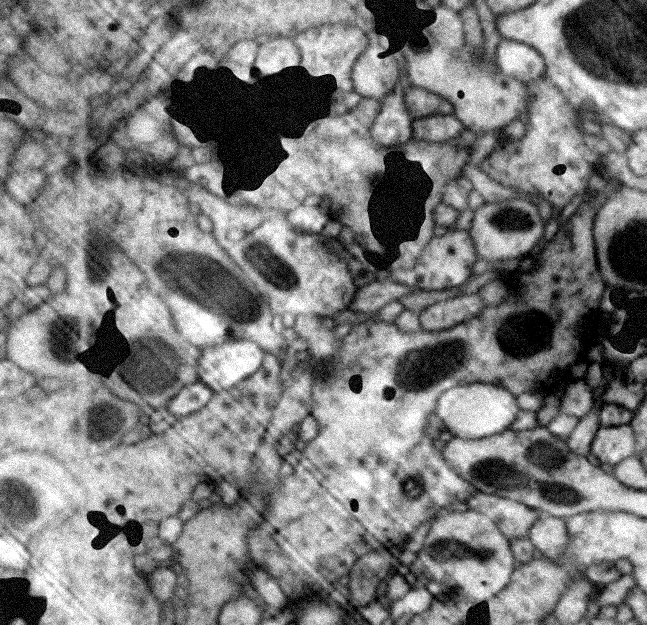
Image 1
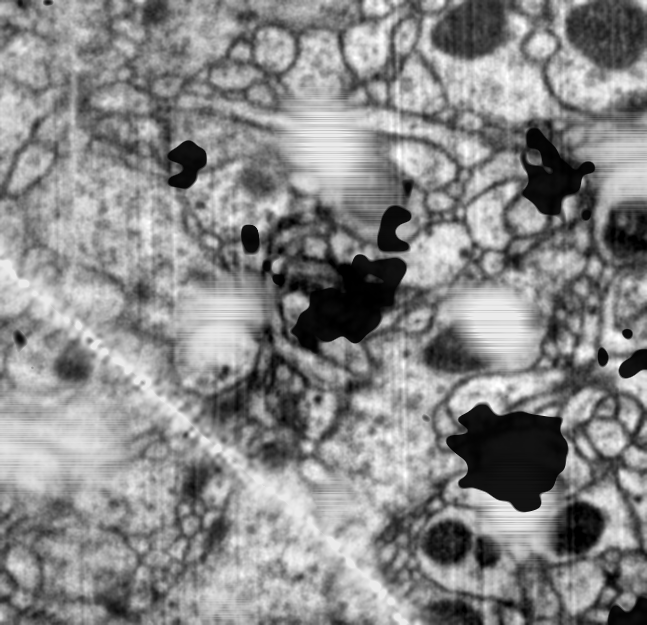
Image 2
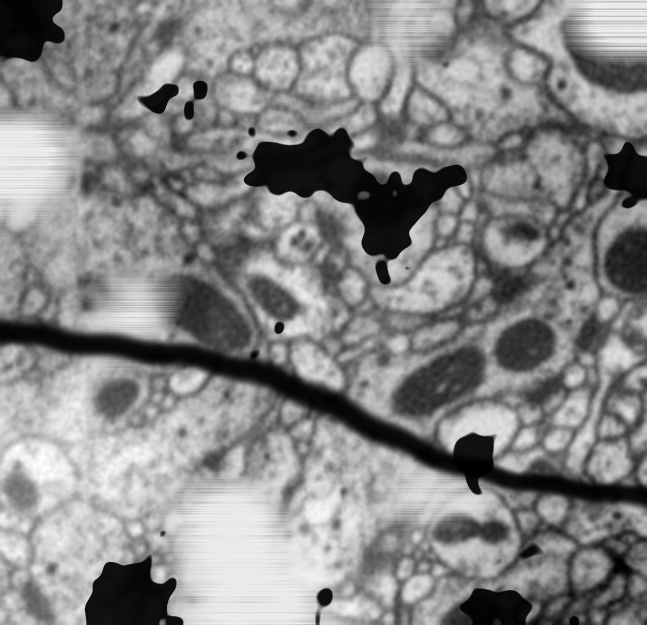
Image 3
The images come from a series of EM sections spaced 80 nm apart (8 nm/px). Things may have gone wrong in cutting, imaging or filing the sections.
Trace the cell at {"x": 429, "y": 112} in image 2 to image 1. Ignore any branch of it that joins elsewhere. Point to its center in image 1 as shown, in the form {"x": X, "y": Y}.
{"x": 421, "y": 103}

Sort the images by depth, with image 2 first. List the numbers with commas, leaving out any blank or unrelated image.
2, 3, 1

